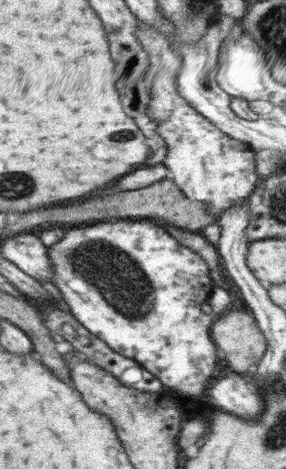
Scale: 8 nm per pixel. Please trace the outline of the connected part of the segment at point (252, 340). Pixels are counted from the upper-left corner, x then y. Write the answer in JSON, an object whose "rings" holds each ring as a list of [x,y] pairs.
{"rings":[[[229,308],[214,319],[210,336],[218,345],[225,366],[231,373],[244,373],[259,362],[266,352],[266,337],[253,322],[251,312],[246,308]]]}

